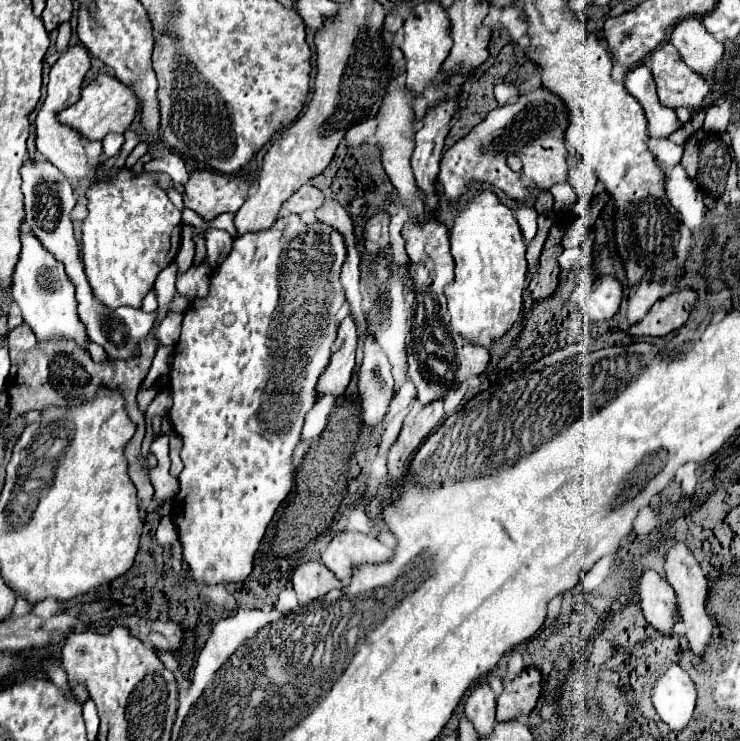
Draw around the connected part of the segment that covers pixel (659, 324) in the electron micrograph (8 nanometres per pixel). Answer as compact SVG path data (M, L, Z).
M683 289L683 291L675 291L663 299L659 299L649 313L635 325L631 325L631 329L627 331L627 335L631 337L663 337L675 329L679 329L687 317L689 311L695 307L697 295L691 289Z

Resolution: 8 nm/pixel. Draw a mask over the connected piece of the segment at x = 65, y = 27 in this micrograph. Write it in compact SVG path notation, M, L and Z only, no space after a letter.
M63 23L57 31L59 31L59 37L57 37L57 51L59 51L59 53L65 53L67 47L69 47L69 39L71 39L71 25L69 25L69 23Z

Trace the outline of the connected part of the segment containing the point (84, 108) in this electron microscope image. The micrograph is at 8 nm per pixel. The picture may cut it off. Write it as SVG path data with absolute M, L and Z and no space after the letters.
M101 73L97 79L91 81L81 93L81 99L71 107L59 113L59 121L77 129L87 139L103 139L107 133L125 133L133 123L139 107L139 97L135 95L133 87L119 81L117 77Z

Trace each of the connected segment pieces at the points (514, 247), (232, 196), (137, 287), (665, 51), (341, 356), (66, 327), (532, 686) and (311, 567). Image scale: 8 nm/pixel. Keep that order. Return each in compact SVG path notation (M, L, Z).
M477 189L463 205L455 217L451 229L451 255L455 259L455 279L445 287L447 309L451 317L451 327L461 333L465 339L477 343L481 333L487 333L491 339L503 337L511 325L519 319L521 305L523 305L523 285L527 273L527 259L525 259L525 241L521 235L521 227L511 211L493 189Z
M199 167L189 173L189 181L183 185L183 205L199 213L205 221L213 221L221 213L237 213L249 197L253 183L253 177L225 175L209 167Z
M121 167L115 179L95 177L85 197L89 213L83 219L81 257L93 295L111 309L121 305L141 307L159 271L177 257L181 247L181 209L169 201L153 175L135 175L129 167Z
M669 41L655 49L649 59L657 95L663 105L693 111L711 93L711 85L683 63L677 49Z
M349 313L339 327L339 335L335 341L335 351L333 351L331 363L325 369L325 373L319 377L319 383L317 383L319 395L333 393L335 397L341 397L345 393L345 387L347 387L353 367L355 367L357 341L359 341L357 325Z
M21 233L21 255L11 275L9 293L11 299L21 307L25 323L35 331L39 339L65 337L75 339L79 345L85 347L87 331L77 317L75 289L69 283L63 265L37 241L33 233Z
M535 667L523 669L515 679L503 681L503 691L497 697L497 721L511 721L517 719L517 715L529 715L533 707L537 705L537 699L541 695L541 673Z
M315 561L299 565L291 577L291 583L301 603L311 603L317 597L327 595L331 589L341 587L337 577L329 569Z

